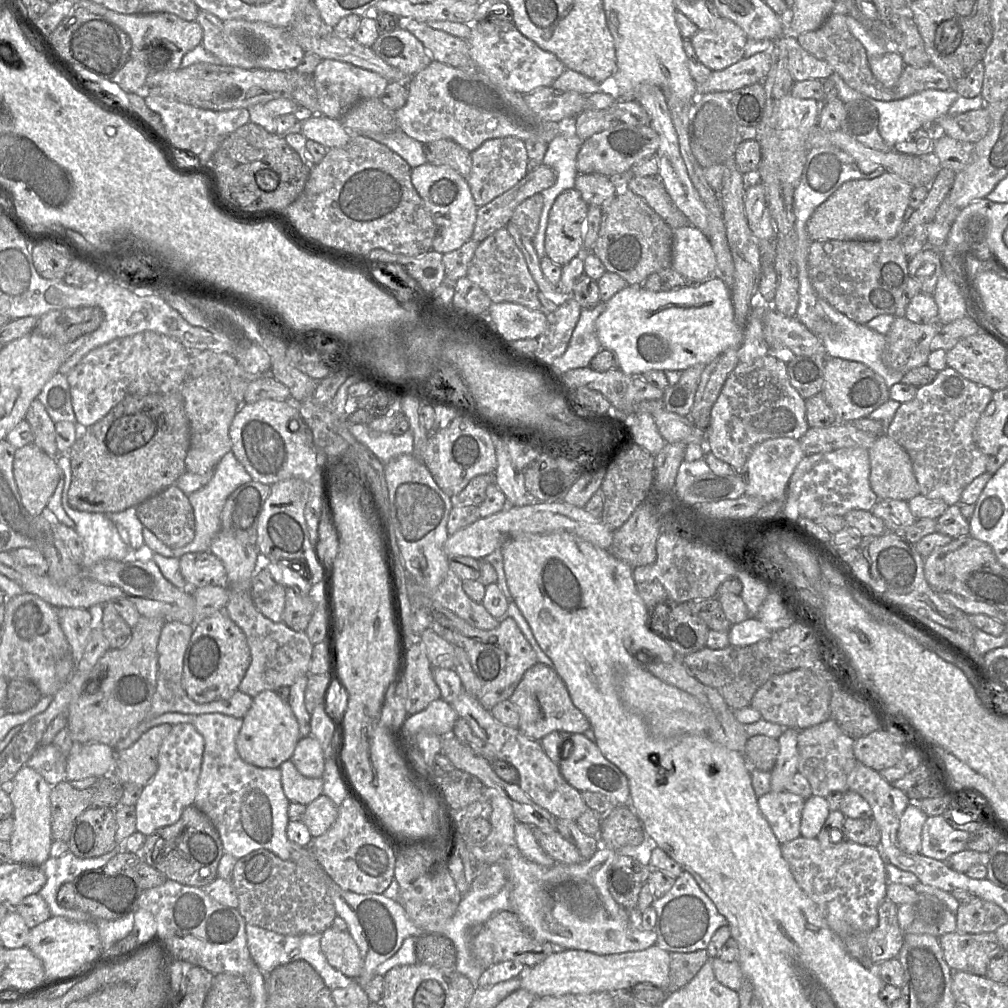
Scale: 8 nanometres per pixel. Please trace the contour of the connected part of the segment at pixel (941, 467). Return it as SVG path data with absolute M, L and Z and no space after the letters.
M947 366L937 373L931 383L918 387L912 400L900 404L885 434L908 453L920 495L933 500L941 500L948 506L959 504L965 487L977 476L986 472L989 456L976 445L973 432L981 414L991 401L992 395L993 391L988 387L966 379Z

